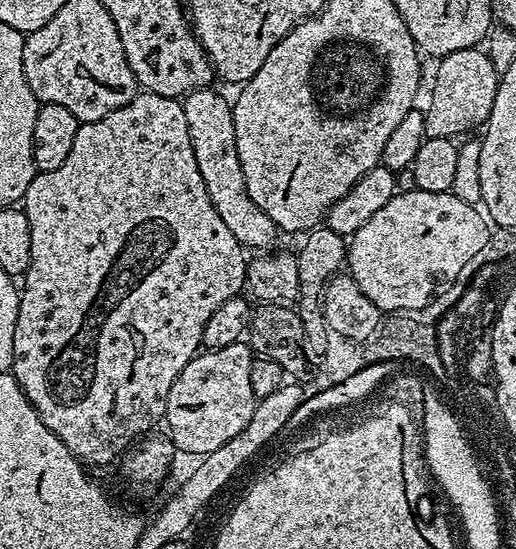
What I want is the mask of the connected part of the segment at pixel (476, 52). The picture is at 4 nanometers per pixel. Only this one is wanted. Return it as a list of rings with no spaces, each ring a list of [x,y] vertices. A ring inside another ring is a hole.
[[[471,47],[441,56],[432,79],[430,99],[424,112],[424,136],[427,139],[457,138],[468,130],[483,126],[497,96],[500,73],[493,67],[487,52]]]

